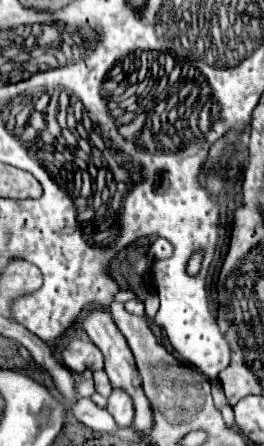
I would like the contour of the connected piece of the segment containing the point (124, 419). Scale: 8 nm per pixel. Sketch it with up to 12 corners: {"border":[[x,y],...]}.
{"border":[[122,390],[108,398],[108,412],[120,428],[132,426],[132,400]]}

